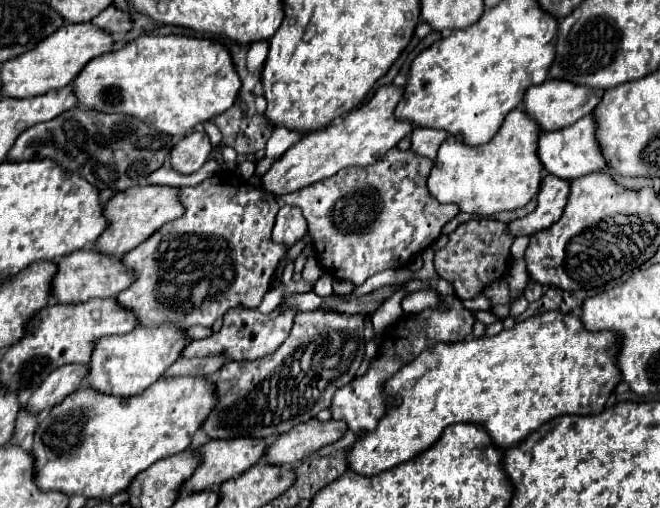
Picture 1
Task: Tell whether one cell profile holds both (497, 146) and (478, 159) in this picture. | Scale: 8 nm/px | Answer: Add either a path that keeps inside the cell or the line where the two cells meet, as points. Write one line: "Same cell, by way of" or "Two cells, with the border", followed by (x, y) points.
Same cell, by way of (491, 157)

